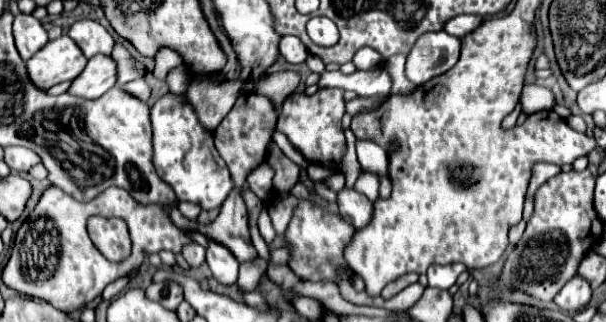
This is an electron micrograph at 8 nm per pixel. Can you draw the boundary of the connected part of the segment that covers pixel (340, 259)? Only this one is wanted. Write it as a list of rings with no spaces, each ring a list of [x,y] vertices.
[[[299,201],[289,227],[285,231],[285,245],[289,249],[287,265],[291,271],[305,281],[333,281],[339,283],[339,269],[347,273],[349,281],[353,281],[353,271],[349,269],[343,251],[349,247],[355,235],[355,227],[343,221],[337,213],[327,211],[313,201]]]

